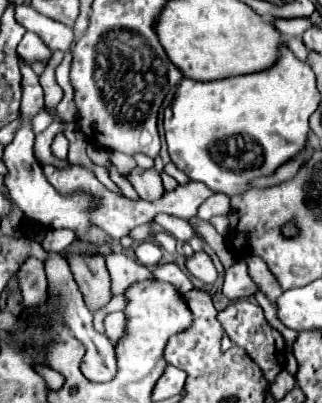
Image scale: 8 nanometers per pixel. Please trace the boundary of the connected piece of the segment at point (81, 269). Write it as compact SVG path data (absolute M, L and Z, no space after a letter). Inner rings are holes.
M70 254L68 262L90 312L104 308L112 300L110 274L104 258L100 254Z

